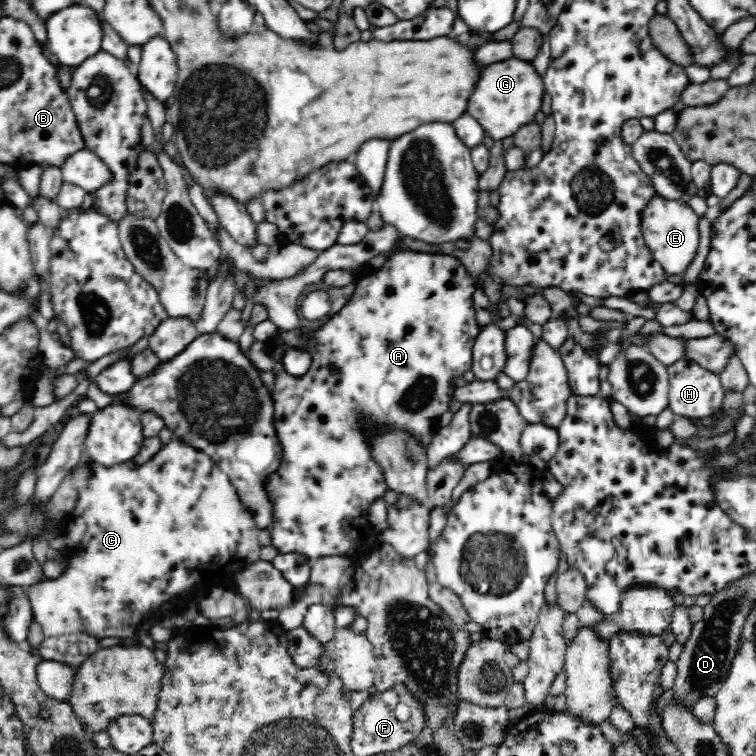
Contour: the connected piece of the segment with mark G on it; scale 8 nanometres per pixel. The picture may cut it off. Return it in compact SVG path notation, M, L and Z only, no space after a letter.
M518 58L510 59L490 64L488 68L482 70L480 80L476 82L476 88L468 100L468 114L472 114L482 125L485 134L494 141L506 136L512 136L524 124L532 122L536 114L541 110L543 97L545 96L545 87L543 86L543 77L537 73L532 63L524 62Z

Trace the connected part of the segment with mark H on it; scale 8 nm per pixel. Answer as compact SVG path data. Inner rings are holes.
M680 358L674 364L667 366L669 374L668 408L678 417L686 417L693 422L702 422L711 418L718 411L723 410L724 388L720 383L719 375L698 363Z

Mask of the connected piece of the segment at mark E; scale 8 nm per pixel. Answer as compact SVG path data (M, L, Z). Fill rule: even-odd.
M657 193L648 200L640 212L640 228L653 258L658 261L669 275L684 274L696 256L699 243L699 216L691 207L674 199L670 200Z

